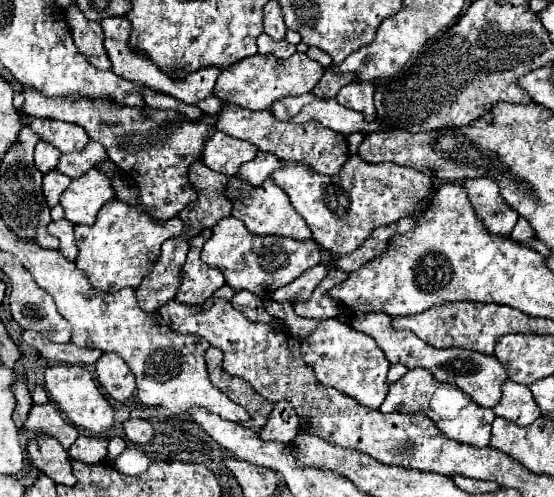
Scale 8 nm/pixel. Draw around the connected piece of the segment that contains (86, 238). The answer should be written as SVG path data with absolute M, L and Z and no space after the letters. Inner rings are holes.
M110 200L100 208L92 226L78 224L74 228L78 258L76 266L86 274L90 284L104 292L118 292L122 288L138 288L142 278L148 276L160 256L160 246L172 236L182 232L178 216L166 222L154 222L146 212L132 208L120 200Z

